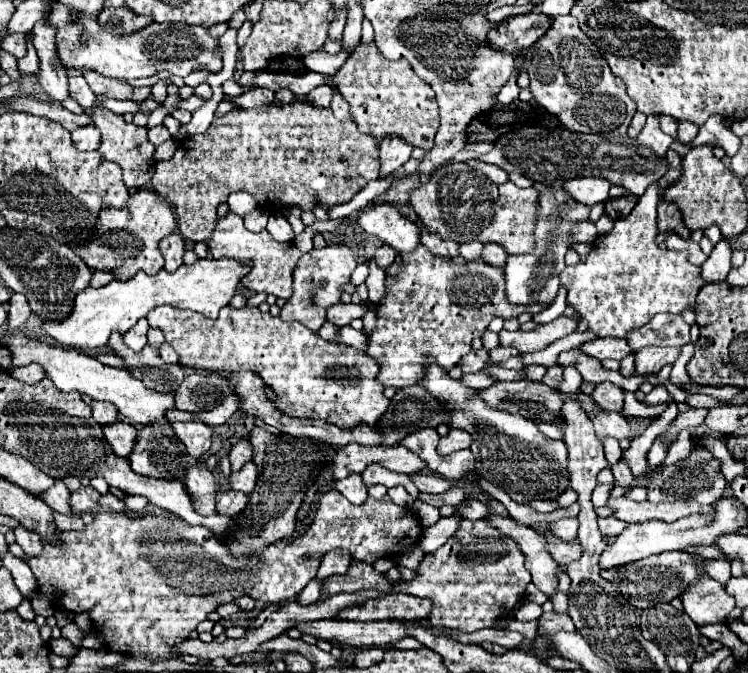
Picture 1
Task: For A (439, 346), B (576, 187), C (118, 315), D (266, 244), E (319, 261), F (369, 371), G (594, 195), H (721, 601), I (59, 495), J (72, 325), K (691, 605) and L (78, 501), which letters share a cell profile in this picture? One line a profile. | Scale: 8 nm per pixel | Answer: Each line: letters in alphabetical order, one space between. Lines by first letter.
A
B G
C J
D
E
F
H K
I
L

